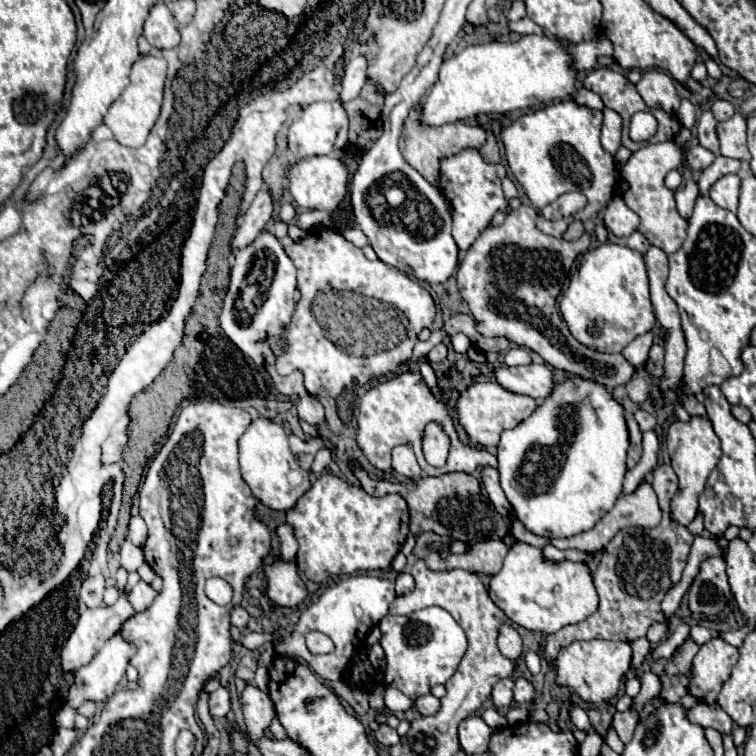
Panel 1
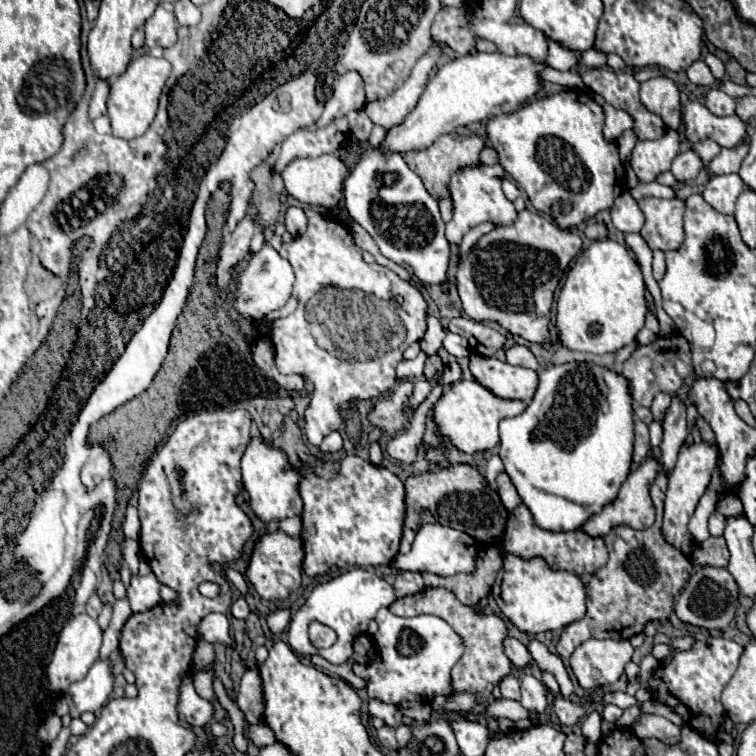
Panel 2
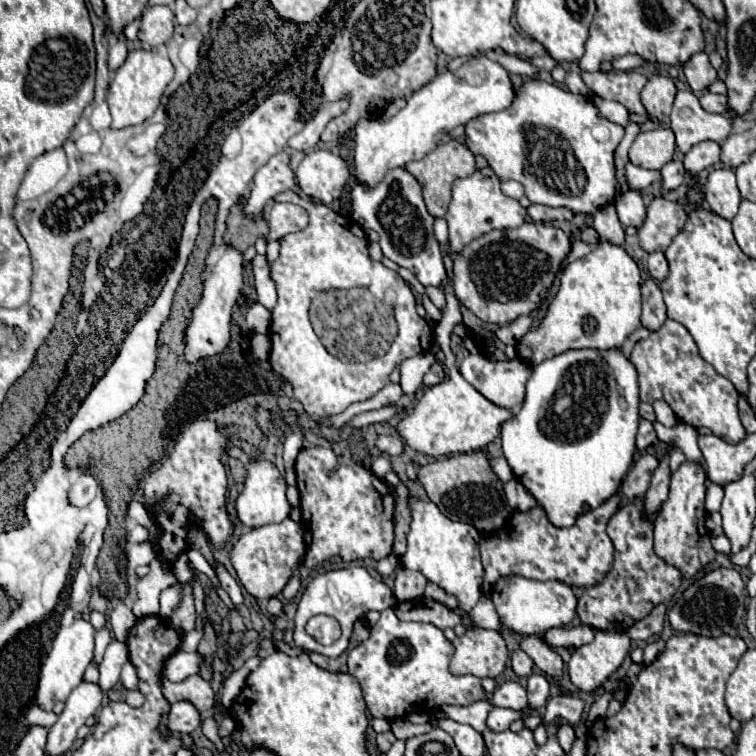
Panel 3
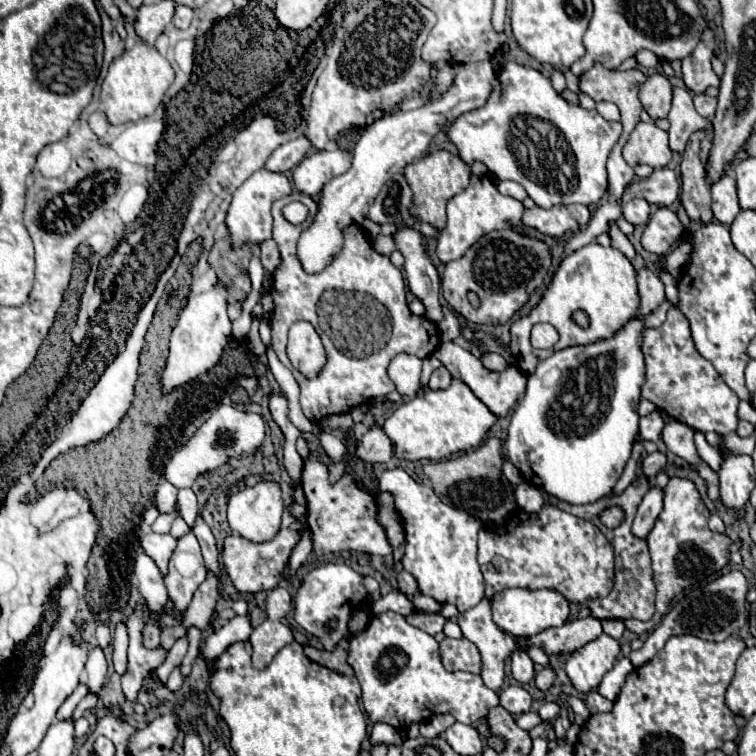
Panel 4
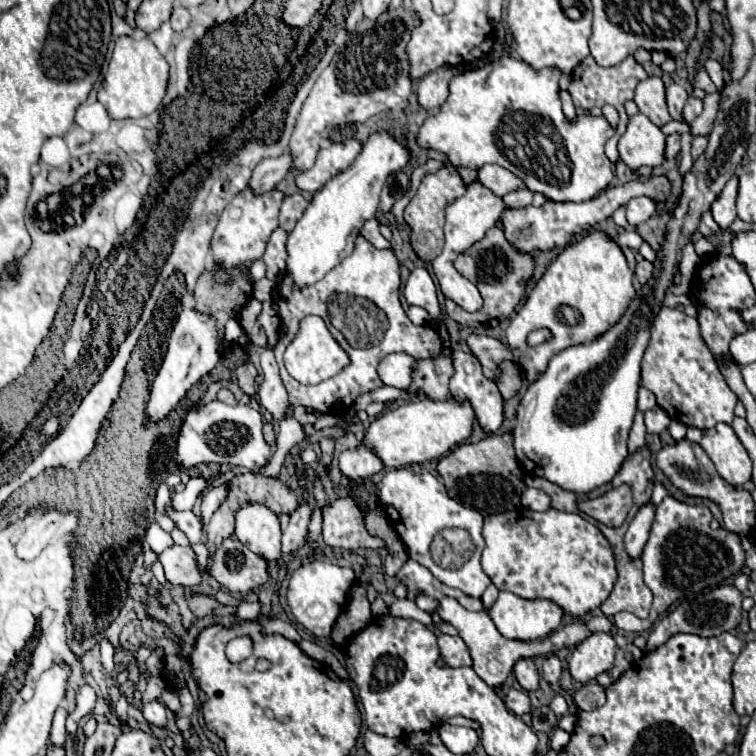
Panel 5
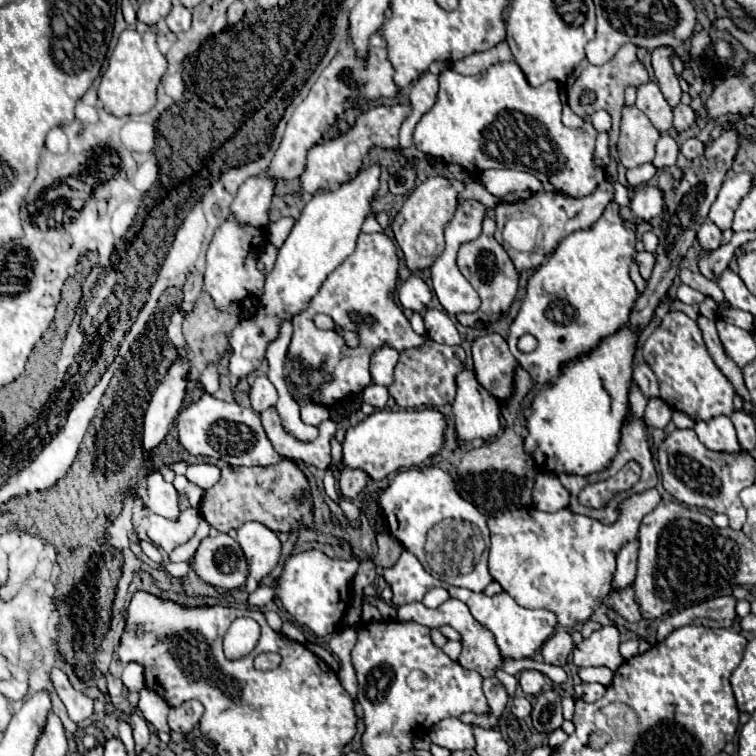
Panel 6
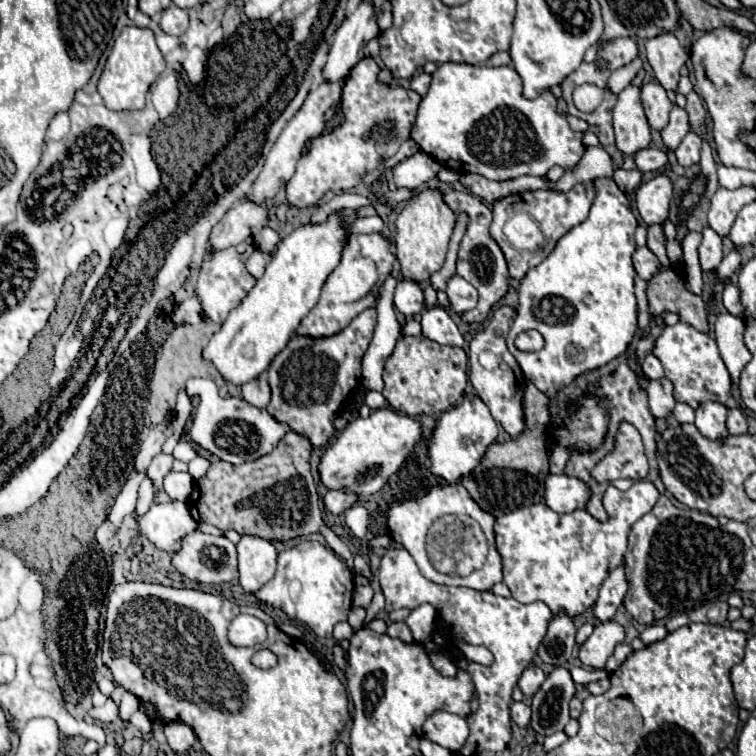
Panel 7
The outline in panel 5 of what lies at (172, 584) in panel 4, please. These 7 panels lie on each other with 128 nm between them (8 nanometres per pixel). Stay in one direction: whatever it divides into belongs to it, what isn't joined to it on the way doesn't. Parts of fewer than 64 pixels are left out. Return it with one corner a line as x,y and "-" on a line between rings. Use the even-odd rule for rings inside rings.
174,544
172,548
166,548
158,558
164,566
166,578
172,584
180,584
180,586
200,584
200,570
196,566
196,554
190,546

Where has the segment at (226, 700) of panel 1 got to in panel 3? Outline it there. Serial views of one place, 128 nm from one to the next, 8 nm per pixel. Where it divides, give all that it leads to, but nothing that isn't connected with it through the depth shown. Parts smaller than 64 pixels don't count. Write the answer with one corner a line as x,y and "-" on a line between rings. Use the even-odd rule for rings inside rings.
176,702
170,708
166,728
172,734
190,734
200,724
200,712
190,702

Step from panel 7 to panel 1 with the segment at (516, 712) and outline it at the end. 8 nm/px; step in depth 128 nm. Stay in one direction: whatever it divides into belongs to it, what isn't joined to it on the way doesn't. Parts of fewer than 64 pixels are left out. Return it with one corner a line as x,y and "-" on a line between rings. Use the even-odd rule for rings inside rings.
504,678
504,680
500,680
500,682
494,686
494,690
492,690
494,706
506,708
506,706
512,704
512,698
514,698
512,686
514,686
514,680
512,680
512,678

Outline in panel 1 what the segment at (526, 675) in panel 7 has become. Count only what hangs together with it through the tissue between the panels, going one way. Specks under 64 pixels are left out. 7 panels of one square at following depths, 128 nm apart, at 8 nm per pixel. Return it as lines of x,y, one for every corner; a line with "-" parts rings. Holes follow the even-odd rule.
502,624
500,634
498,634
498,648
506,658
518,660
522,656
522,638
520,638
520,634
512,626

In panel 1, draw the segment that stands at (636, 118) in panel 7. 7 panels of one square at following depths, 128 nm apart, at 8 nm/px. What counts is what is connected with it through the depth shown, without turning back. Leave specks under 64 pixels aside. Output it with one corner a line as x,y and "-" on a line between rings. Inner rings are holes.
660,142
660,144
648,144
640,150
636,150
626,166
622,168
622,178
630,184
630,190
624,194
624,202
640,216
640,232
648,238
652,246
662,248
666,254
676,252
682,242
686,240
686,228
688,222
678,214
674,194
664,186
664,176
678,168
682,160
682,150
676,142

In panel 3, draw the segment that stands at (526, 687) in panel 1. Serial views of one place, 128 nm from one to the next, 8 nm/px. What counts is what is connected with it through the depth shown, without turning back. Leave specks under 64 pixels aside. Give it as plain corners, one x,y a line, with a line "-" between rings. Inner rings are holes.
532,674
528,678
528,708
540,708
550,696
550,684
544,674
-
495,707
488,715
487,726
494,732
502,732
508,728
516,718
524,718
524,712
512,712
510,709

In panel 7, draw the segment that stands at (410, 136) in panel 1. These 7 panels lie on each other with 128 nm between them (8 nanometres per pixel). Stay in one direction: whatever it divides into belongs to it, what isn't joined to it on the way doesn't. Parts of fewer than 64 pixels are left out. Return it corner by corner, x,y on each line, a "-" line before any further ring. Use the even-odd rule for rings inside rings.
422,190
418,196
402,202
402,210
394,220
394,244
396,244
396,258
402,266
402,276
414,282
426,282
430,276
442,268
448,242
456,224
456,214
444,204
442,194
434,190

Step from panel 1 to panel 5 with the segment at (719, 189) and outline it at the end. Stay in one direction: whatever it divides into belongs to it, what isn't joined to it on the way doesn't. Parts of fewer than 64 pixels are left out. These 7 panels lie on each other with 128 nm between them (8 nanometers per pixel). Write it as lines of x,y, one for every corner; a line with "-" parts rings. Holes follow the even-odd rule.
732,176
720,196
712,204
712,216
716,224
726,230
738,216
736,216
736,196
738,196
738,176

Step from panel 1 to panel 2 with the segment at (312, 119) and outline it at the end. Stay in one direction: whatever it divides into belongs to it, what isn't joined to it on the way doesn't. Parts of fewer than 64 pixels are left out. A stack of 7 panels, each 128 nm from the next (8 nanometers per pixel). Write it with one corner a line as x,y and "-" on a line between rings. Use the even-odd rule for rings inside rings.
334,120
328,128
302,128
282,142
274,162
272,174
280,176
282,170
294,158
316,158
322,154
334,154
348,136
348,120

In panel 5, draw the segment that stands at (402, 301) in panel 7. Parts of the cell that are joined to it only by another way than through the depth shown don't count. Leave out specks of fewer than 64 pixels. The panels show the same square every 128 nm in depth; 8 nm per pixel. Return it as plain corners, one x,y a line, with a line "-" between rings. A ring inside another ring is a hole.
416,268
410,272
410,278
406,280
406,286
404,286
404,298
412,306
420,306
420,308
428,310
432,320
440,320
436,286
434,286
434,280
428,274
428,270

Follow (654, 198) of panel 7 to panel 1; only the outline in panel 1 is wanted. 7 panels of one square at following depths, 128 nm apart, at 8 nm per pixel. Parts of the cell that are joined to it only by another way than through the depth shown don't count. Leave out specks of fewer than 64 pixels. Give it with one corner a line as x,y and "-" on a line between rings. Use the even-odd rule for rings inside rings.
614,196
614,200
606,208
604,224
614,236
622,238
622,236
630,236
638,228
640,218
638,218
638,214
634,210
630,210
626,206
622,196

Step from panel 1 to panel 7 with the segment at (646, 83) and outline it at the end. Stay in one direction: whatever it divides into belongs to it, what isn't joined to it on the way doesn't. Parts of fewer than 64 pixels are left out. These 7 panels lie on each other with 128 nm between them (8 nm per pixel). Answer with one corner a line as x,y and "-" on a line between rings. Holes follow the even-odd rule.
654,82
644,84
642,86
642,104
644,104
650,128
662,130
668,124
668,114
672,110
672,102
668,100
666,90

